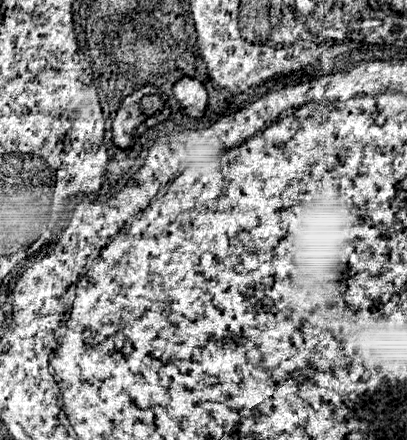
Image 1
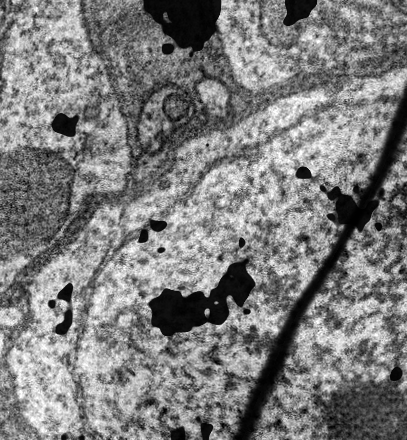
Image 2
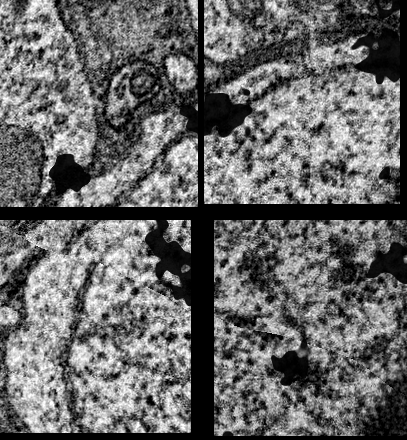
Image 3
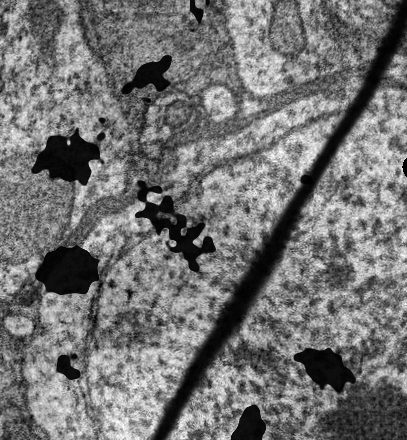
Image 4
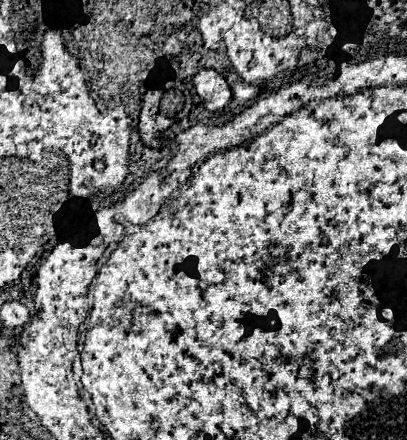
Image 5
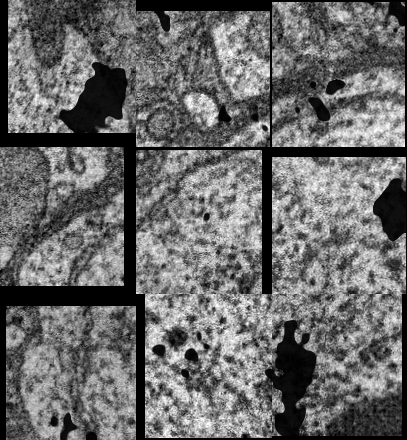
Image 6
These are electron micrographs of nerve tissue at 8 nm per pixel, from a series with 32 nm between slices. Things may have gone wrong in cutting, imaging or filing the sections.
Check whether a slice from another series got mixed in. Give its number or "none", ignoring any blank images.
none

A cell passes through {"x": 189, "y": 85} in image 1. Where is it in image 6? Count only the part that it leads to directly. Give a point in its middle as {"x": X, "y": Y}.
{"x": 205, "y": 116}

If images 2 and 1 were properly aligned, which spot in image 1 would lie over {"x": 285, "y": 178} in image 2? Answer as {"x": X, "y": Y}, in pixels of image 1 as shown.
{"x": 265, "y": 180}

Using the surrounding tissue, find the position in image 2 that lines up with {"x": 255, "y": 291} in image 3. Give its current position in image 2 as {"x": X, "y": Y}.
{"x": 276, "y": 311}

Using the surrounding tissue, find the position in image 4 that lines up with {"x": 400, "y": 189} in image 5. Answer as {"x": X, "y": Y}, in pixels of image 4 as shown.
{"x": 377, "y": 189}

